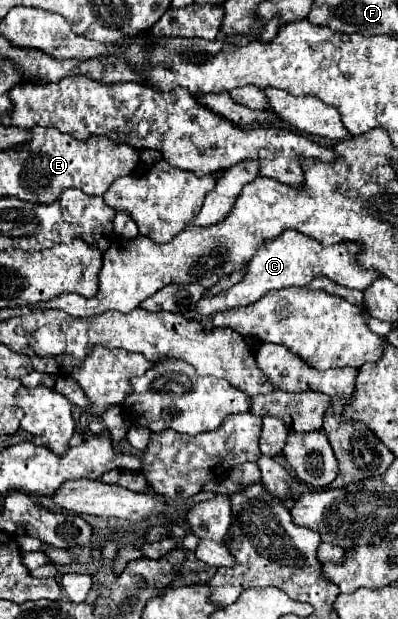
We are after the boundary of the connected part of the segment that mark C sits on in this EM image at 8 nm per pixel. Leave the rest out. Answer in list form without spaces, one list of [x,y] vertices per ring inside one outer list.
[[[286,231],[256,251],[256,255],[246,265],[246,275],[240,283],[232,285],[230,289],[226,289],[218,295],[202,297],[196,305],[192,319],[196,319],[200,325],[204,325],[204,331],[212,331],[214,329],[214,325],[212,325],[212,313],[214,311],[230,311],[230,309],[240,307],[240,305],[256,303],[268,291],[278,291],[278,289],[286,289],[286,287],[304,287],[306,283],[310,283],[310,279],[318,277],[318,275],[326,275],[340,285],[364,291],[380,275],[376,271],[364,269],[356,263],[356,255],[361,249],[362,245],[359,243],[346,242],[336,243],[336,245],[322,245],[320,241],[306,237],[298,231]]]

